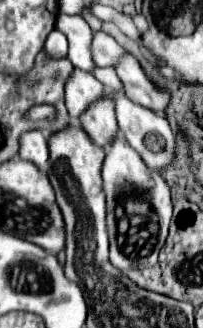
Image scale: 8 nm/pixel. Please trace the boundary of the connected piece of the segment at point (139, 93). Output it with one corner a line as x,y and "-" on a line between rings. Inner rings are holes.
123,54
119,58
119,62
115,64
115,72
117,72
119,80
123,82
123,90
125,90
127,98
131,98
139,106
145,106
155,112
165,110
165,106
169,102
169,94
155,88
149,82
143,68
139,66
139,62
131,54

